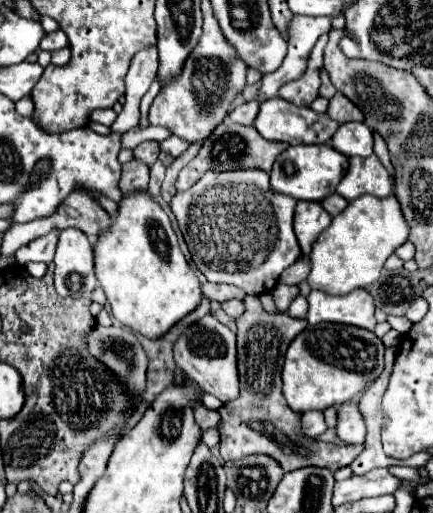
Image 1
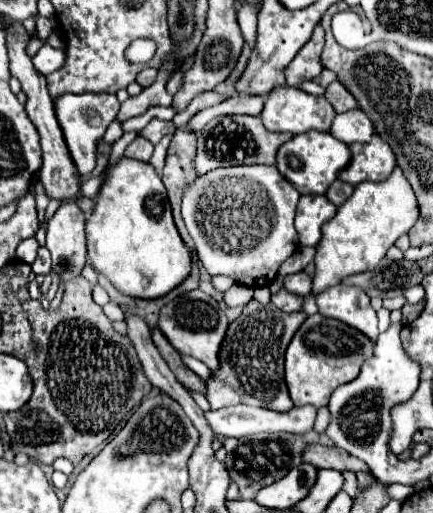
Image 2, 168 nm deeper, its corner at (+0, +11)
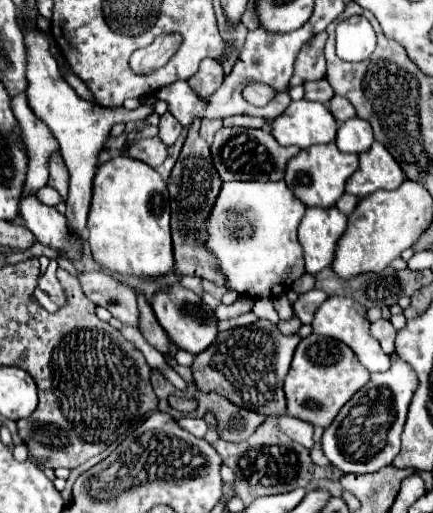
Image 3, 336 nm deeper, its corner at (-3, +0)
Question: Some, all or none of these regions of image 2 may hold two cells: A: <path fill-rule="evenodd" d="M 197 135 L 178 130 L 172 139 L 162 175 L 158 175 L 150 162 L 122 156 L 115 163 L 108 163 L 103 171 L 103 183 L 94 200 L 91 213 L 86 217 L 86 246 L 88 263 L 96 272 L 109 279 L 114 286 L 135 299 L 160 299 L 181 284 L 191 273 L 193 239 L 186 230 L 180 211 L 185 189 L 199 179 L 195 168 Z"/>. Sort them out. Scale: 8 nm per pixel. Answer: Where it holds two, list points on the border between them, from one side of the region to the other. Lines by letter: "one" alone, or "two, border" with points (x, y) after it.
A: two, border (161, 176), (162, 184), (167, 192), (174, 226), (184, 245), (190, 251)

